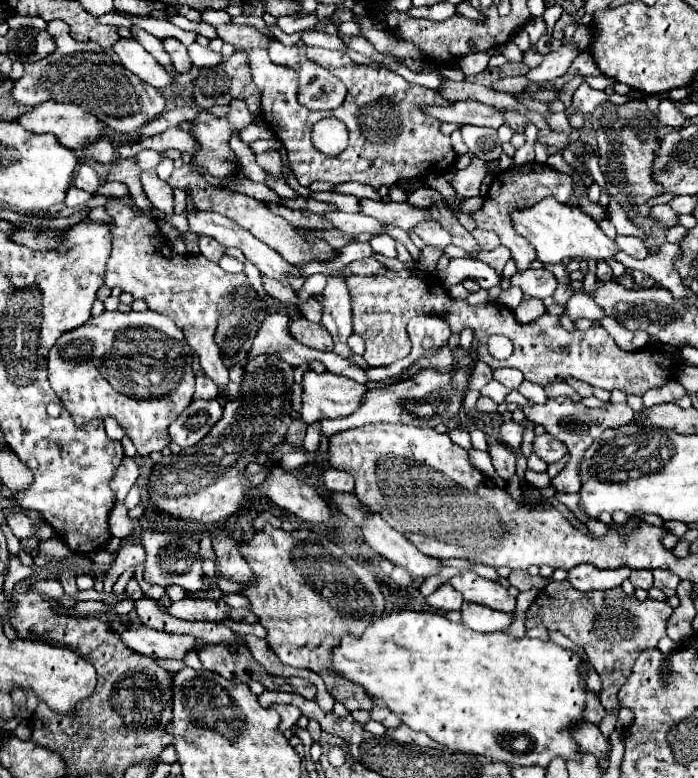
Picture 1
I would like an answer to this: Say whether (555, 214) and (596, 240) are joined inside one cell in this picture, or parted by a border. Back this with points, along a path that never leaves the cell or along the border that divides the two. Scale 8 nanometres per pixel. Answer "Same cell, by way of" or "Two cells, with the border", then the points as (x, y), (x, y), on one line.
Same cell, by way of (574, 227)

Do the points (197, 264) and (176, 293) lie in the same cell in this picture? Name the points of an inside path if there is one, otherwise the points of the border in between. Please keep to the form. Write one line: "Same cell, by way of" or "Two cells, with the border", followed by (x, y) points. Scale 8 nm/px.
Same cell, by way of (189, 283)

